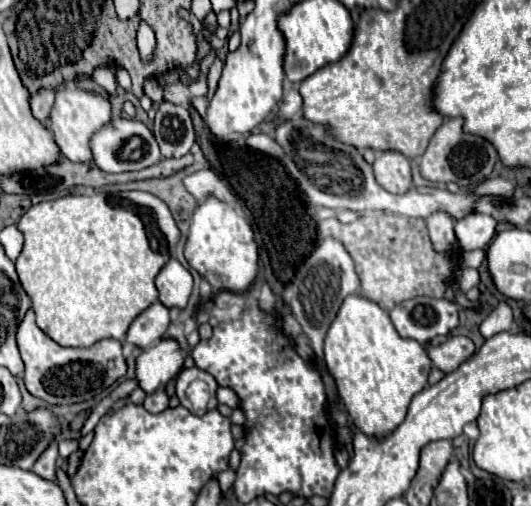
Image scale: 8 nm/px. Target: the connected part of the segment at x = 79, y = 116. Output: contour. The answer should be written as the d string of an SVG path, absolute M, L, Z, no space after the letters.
M76 86L58 88L54 106L50 110L50 130L54 140L60 148L60 154L72 162L90 162L92 154L88 148L88 140L92 132L100 130L104 124L110 122L110 102L94 92L78 90Z

